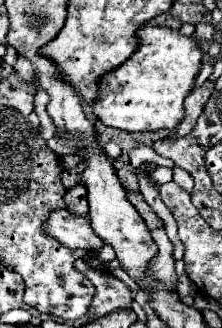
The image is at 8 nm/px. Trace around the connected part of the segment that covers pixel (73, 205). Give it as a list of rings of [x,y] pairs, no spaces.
[[[82,184],[70,188],[66,194],[64,194],[64,202],[66,202],[66,208],[74,214],[80,214],[80,216],[86,216],[88,214],[88,200],[86,200],[86,188]]]

